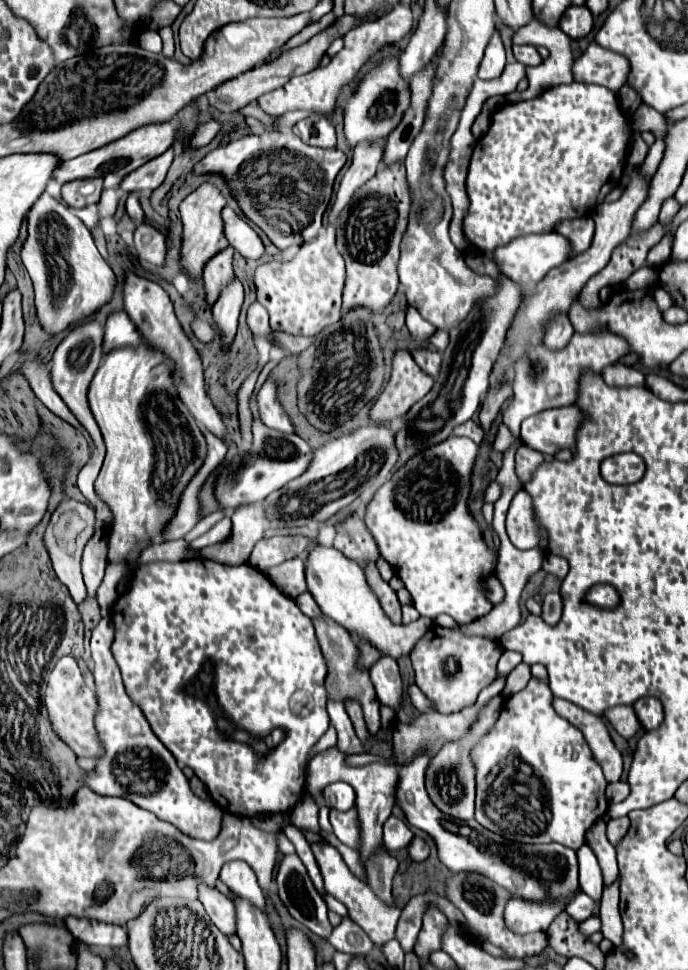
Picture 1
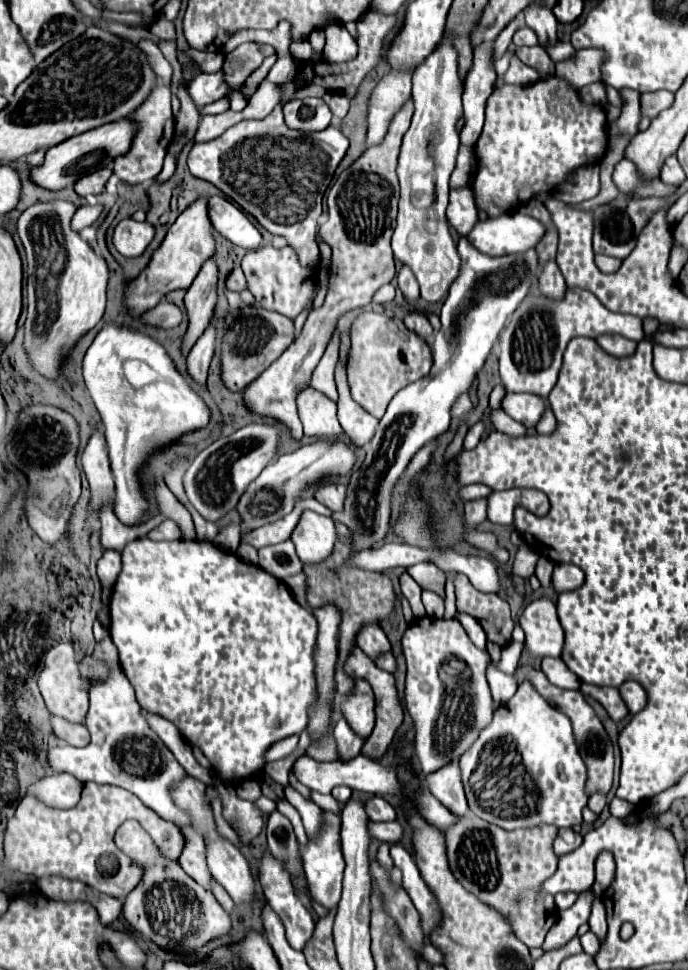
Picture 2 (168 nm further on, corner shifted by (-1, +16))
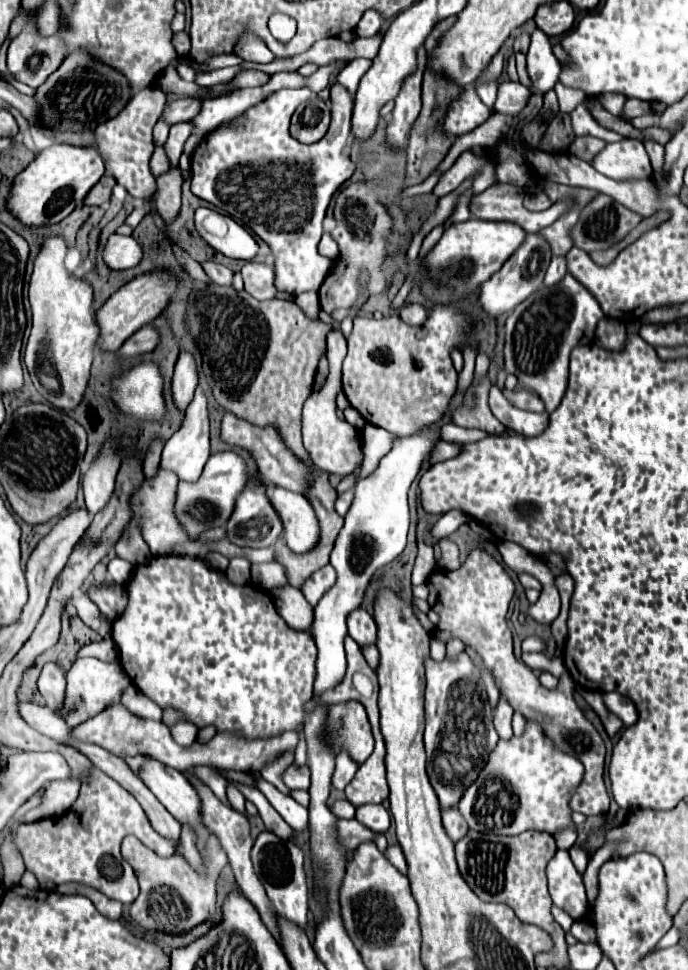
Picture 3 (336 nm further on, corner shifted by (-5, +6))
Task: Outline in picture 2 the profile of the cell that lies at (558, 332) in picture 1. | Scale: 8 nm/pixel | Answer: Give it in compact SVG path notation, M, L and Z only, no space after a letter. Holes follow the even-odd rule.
M554 260L546 262L542 266L542 272L540 272L540 292L548 298L562 298L564 292L566 292L566 282L564 282L564 276L558 268L558 264Z

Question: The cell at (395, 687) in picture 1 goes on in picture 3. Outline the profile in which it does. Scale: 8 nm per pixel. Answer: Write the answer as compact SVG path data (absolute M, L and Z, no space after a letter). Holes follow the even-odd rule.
M358 608L348 618L348 634L358 642L358 646L370 646L376 644L376 622L374 618L364 610Z

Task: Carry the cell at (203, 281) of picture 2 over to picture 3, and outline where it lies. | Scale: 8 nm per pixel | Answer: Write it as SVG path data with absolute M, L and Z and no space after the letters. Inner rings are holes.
M180 352L172 378L172 396L174 396L174 404L180 410L186 410L186 406L190 404L196 384L198 384L196 360L190 352Z

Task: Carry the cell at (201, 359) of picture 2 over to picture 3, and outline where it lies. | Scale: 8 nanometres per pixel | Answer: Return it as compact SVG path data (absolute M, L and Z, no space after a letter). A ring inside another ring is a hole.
M198 386L194 392L192 402L186 408L186 420L182 428L164 444L162 450L162 462L160 466L166 470L172 470L180 480L184 482L194 482L200 478L200 472L210 456L210 420L208 420L208 400Z

